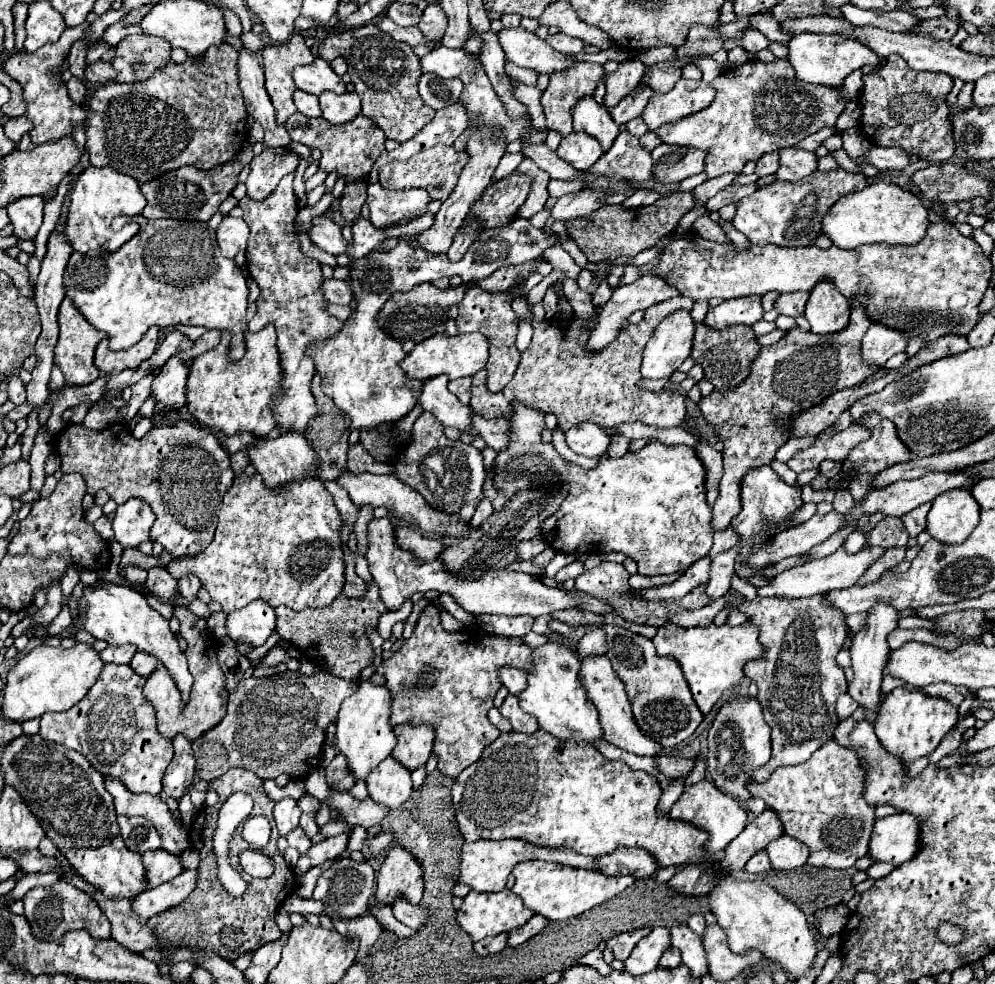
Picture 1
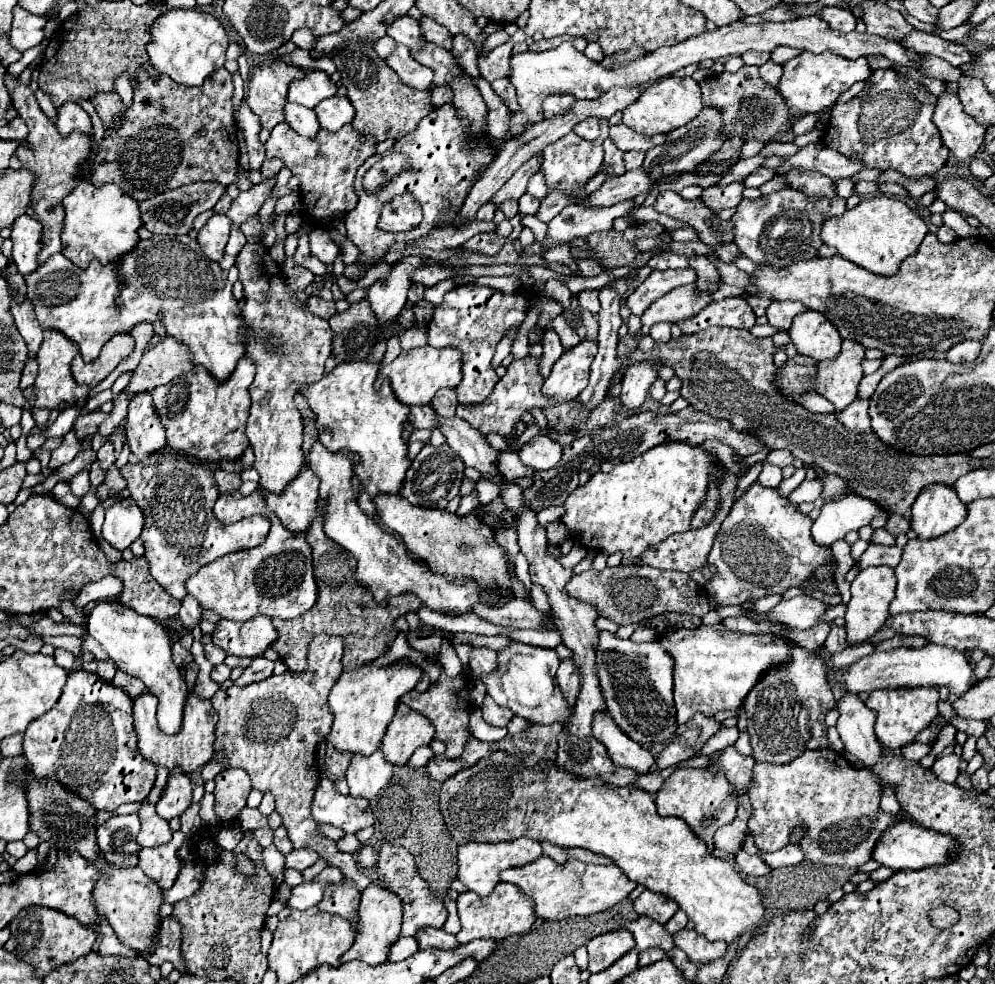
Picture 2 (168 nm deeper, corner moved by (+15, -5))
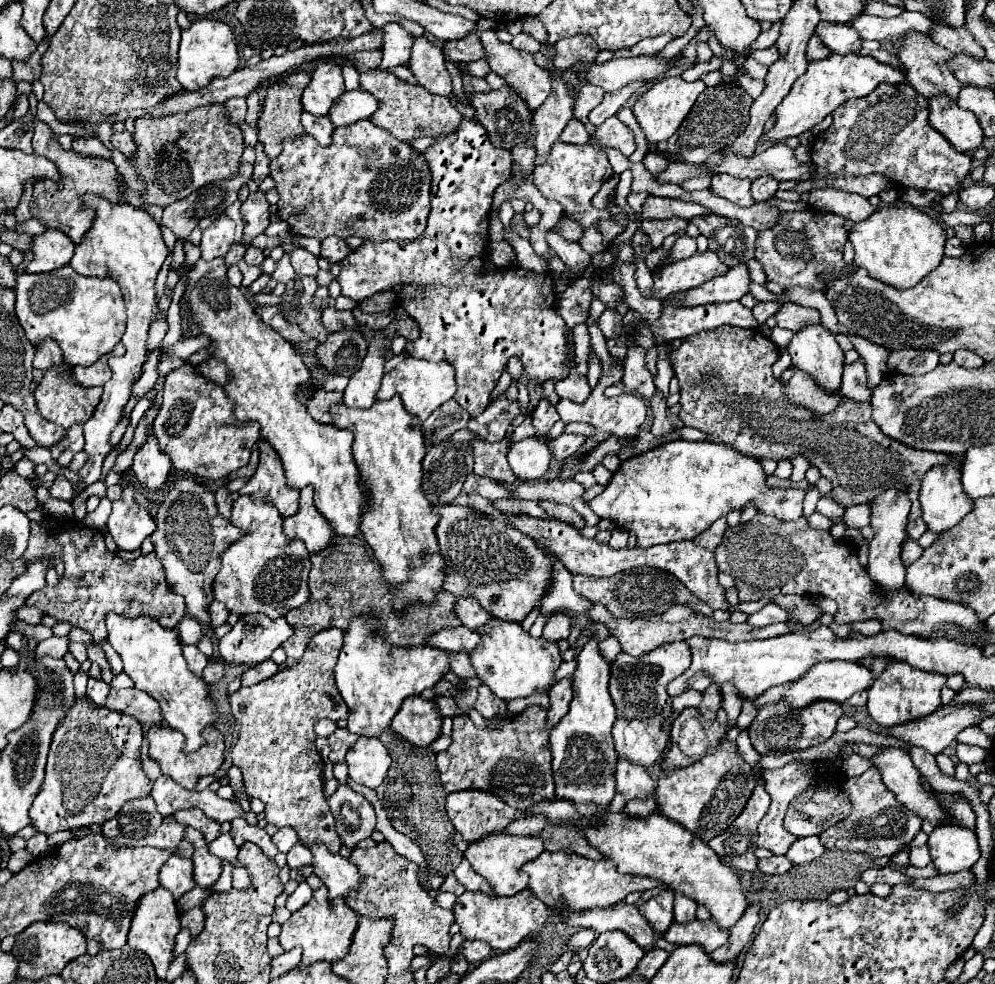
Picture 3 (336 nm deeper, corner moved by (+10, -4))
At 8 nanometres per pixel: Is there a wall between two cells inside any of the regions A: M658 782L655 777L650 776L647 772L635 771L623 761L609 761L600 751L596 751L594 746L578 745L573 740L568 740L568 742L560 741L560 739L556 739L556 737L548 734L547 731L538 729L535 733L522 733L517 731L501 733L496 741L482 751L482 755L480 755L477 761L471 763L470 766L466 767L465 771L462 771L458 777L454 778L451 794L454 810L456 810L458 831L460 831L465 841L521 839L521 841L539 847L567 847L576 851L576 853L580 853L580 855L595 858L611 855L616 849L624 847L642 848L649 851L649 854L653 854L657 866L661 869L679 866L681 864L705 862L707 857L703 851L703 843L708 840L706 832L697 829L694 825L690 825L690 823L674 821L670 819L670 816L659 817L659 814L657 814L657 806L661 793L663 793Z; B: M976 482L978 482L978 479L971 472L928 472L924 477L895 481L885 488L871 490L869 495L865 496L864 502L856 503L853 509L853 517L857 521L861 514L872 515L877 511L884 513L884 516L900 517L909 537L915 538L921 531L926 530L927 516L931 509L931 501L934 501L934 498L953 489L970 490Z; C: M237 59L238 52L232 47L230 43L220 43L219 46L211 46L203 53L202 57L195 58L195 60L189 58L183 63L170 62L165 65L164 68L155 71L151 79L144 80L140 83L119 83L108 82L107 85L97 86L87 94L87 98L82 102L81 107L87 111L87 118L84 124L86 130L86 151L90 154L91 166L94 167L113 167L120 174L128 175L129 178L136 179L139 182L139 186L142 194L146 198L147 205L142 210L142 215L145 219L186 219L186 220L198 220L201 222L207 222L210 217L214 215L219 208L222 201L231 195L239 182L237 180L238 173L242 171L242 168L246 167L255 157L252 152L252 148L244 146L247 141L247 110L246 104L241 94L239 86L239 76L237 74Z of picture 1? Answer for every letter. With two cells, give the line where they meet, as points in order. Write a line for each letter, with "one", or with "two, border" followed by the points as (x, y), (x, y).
A: one
B: two, border (930, 502), (924, 502), (900, 517)
C: two, border (243, 145), (235, 157), (211, 169), (204, 170), (192, 165), (182, 165), (139, 184)

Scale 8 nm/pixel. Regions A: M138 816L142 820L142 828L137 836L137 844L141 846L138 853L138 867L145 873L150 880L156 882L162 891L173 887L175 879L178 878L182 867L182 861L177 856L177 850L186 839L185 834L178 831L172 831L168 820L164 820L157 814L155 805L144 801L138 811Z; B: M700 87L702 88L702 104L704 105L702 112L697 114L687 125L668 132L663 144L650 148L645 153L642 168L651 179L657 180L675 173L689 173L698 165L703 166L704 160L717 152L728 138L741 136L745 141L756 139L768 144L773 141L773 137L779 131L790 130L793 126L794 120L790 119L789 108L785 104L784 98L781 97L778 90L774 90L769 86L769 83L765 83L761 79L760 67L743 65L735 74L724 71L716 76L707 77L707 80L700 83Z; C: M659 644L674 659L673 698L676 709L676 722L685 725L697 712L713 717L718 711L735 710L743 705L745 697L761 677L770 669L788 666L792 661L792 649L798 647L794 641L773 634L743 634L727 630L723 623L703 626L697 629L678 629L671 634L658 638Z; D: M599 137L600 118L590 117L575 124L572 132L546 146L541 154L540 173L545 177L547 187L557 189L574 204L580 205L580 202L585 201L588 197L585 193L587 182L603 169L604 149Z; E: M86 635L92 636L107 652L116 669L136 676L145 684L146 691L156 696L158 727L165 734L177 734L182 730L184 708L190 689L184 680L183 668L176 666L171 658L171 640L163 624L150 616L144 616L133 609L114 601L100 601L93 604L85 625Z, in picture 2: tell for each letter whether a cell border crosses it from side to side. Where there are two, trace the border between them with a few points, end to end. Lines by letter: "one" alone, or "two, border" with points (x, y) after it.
A: two, border (174, 831), (171, 839), (167, 842), (155, 847), (143, 847), (141, 849)
B: two, border (704, 106), (714, 106), (721, 112), (721, 130), (728, 137)
C: one
D: two, border (572, 132), (588, 141), (598, 139)
E: one

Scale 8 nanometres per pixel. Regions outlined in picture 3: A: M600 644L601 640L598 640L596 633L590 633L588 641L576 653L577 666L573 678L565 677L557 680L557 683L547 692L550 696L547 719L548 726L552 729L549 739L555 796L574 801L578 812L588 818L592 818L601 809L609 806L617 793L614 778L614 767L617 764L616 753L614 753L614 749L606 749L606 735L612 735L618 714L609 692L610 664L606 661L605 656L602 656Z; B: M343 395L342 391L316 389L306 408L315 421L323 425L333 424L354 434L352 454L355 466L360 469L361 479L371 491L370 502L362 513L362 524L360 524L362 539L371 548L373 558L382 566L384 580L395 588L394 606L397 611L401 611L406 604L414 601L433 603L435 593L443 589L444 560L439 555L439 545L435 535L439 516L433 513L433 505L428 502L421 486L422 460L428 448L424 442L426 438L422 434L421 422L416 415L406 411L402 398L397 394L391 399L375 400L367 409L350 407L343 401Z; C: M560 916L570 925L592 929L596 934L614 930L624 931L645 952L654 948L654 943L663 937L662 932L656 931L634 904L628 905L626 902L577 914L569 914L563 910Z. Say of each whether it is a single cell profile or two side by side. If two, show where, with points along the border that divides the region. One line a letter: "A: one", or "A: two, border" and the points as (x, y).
A: two, border (573, 678), (571, 681), (572, 698), (567, 712), (551, 728)
B: two, border (342, 400), (337, 401), (327, 411), (333, 423)
C: one

